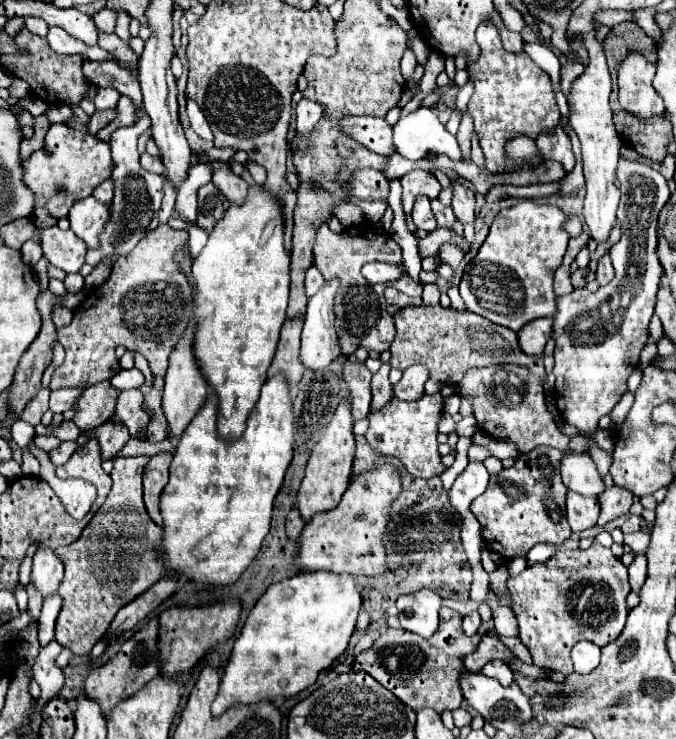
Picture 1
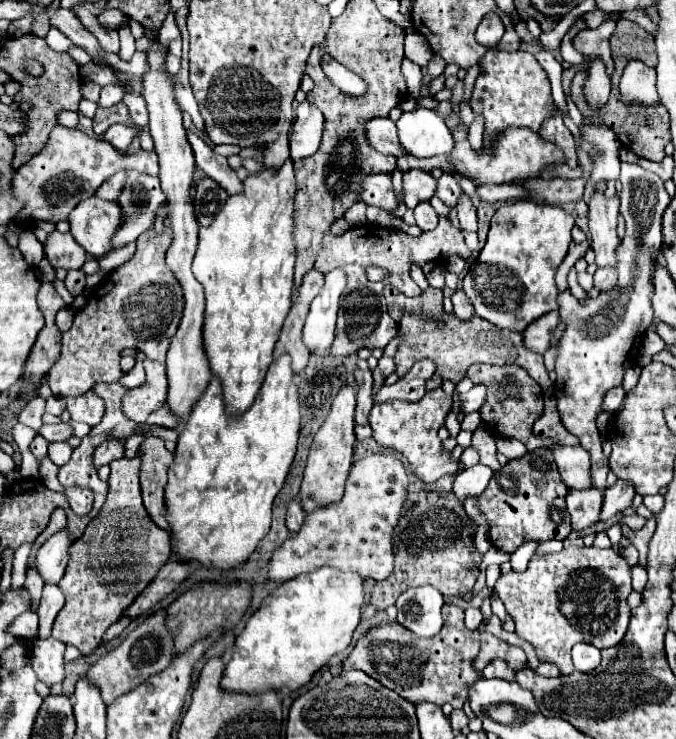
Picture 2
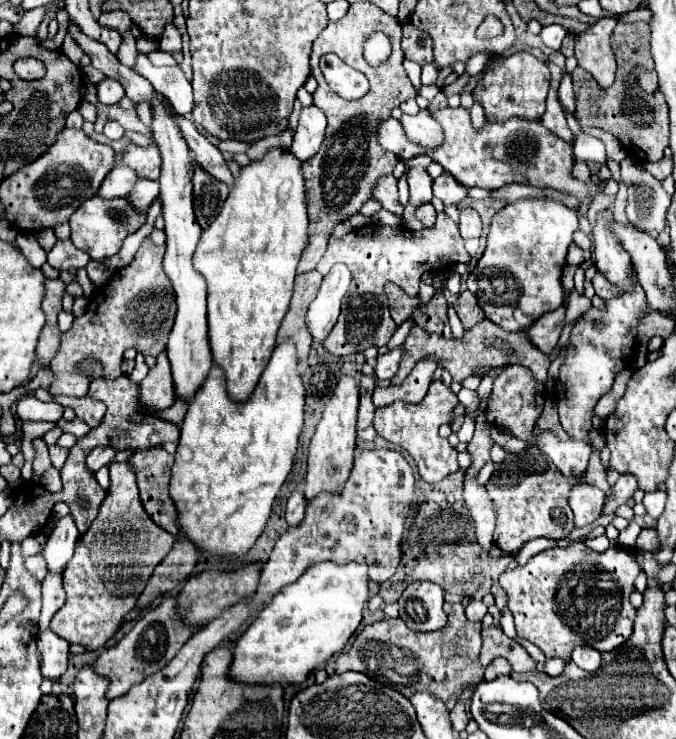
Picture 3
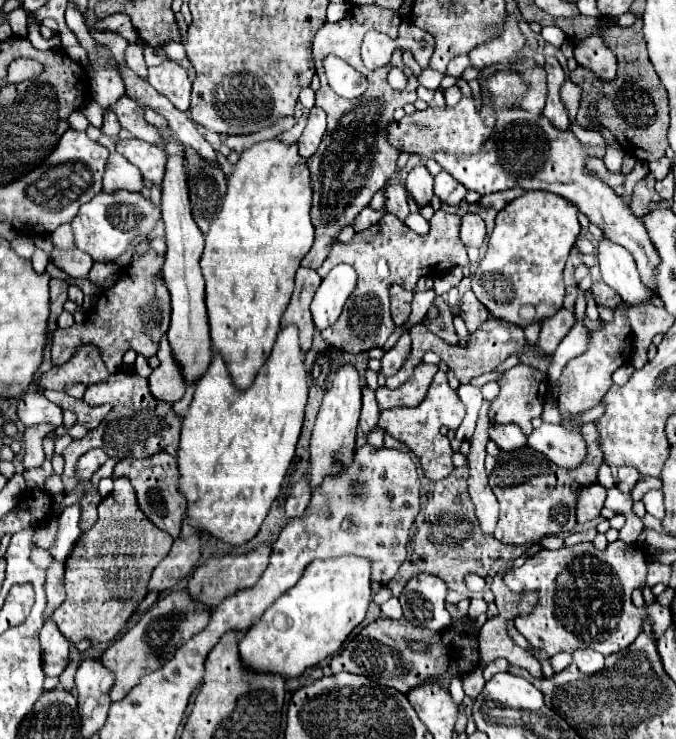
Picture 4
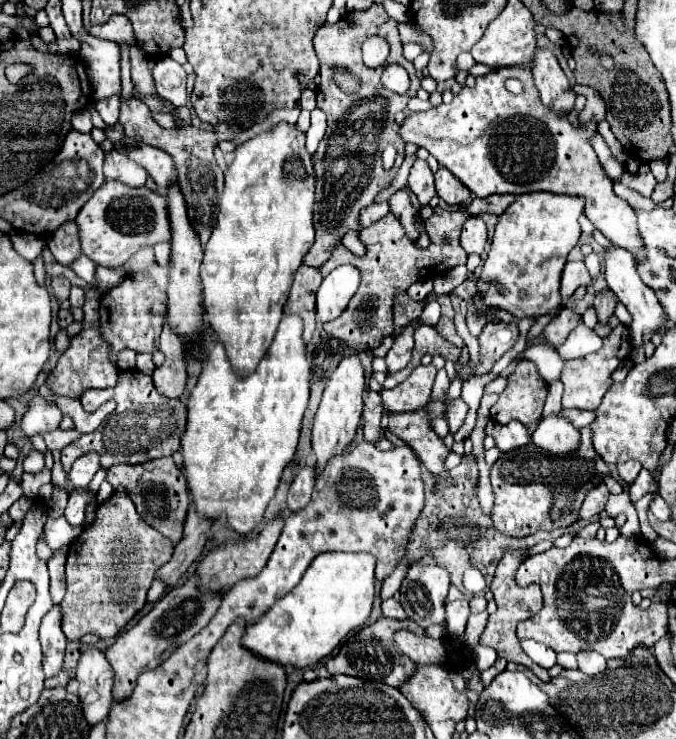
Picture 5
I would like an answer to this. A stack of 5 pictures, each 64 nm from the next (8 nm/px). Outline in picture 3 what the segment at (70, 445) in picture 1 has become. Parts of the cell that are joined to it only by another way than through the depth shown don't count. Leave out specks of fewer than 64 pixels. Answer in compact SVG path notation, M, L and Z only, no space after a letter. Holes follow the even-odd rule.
M52 444L52 446L50 446L50 460L52 460L52 464L54 464L58 470L64 466L66 458L68 458L68 448L60 448L58 444Z

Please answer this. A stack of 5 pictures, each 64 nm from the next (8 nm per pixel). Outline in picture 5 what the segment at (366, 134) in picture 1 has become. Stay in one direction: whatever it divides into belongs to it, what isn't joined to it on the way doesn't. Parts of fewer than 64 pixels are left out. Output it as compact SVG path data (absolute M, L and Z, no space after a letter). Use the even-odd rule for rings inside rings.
M508 66L478 76L476 86L462 88L450 104L440 104L426 112L410 112L398 132L404 144L416 144L428 150L440 166L450 170L478 198L536 190L584 198L584 214L588 220L612 244L640 256L636 214L628 202L612 192L612 180L606 178L596 152L588 144L588 136L596 132L596 124L574 126L568 116L550 112L540 102L528 68ZM508 78L522 82L522 94L512 94L506 88L504 82Z

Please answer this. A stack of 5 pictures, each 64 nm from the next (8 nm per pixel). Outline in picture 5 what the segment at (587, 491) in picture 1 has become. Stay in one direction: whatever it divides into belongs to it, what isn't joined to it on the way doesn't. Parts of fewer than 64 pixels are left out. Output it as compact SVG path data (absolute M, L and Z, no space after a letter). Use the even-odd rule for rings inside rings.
M550 414L532 432L532 444L550 456L568 458L580 448L580 432L560 414Z

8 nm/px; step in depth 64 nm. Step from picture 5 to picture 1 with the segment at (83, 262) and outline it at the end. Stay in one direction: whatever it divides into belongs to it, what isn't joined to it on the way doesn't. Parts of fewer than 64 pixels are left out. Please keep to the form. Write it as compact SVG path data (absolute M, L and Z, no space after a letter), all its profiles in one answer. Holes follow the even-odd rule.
M50 226L36 228L36 232L42 252L52 266L64 270L66 274L80 272L80 268L84 266L86 244L72 230L60 230L58 226Z

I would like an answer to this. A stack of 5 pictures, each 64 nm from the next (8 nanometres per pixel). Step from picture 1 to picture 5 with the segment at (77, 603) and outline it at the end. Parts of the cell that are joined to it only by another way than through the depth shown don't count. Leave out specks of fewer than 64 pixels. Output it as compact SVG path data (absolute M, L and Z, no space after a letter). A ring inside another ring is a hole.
M124 488L114 490L114 494L102 502L96 510L96 520L82 530L82 534L72 542L66 560L66 596L60 604L62 612L62 632L68 640L80 640L84 634L98 634L100 638L116 638L118 632L134 618L134 614L144 606L146 592L154 580L154 572L166 564L172 556L172 542L142 522L136 506Z

